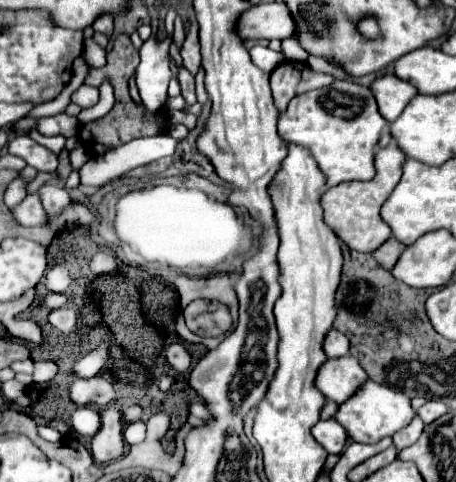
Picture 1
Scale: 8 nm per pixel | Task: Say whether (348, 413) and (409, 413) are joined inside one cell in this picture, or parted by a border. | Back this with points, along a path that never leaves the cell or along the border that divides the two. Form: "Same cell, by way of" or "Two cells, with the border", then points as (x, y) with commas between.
Same cell, by way of (367, 399), (408, 413)

